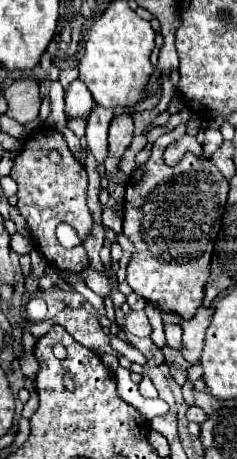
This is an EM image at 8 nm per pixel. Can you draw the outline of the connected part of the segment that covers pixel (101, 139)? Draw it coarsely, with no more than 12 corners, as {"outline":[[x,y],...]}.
{"outline":[[93,107],[85,139],[89,153],[103,163],[113,109]]}

